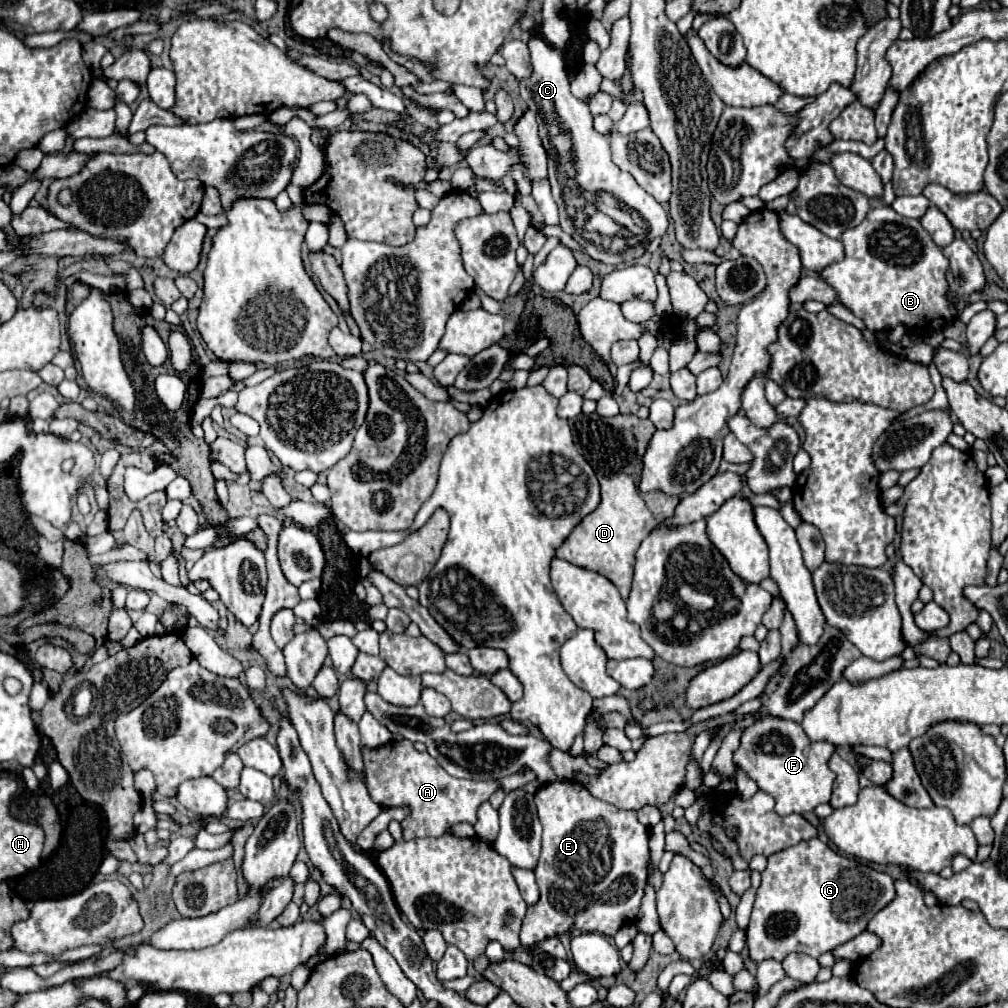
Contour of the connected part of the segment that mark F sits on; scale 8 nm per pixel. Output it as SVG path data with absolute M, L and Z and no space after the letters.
M763 718L763 722L755 722L755 726L749 726L743 732L741 746L733 754L735 766L747 772L751 780L757 782L761 790L767 790L775 798L775 812L781 816L787 814L803 814L815 810L819 804L829 802L831 798L831 786L835 782L835 772L829 768L829 758L837 752L837 746L831 742L811 742L807 734L803 734L803 728L797 722L783 722L781 718Z

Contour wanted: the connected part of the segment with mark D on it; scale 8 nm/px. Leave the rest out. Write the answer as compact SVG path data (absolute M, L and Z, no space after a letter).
M581 414L581 416L573 418L571 430L573 430L573 442L575 442L579 454L585 460L589 460L593 470L597 472L597 480L601 484L601 504L595 512L591 512L587 518L583 518L583 522L573 530L573 534L567 538L567 542L563 542L563 546L557 550L557 558L603 574L607 580L611 580L619 588L621 596L627 598L634 575L635 552L639 550L643 538L647 538L647 534L651 534L661 523L655 520L655 516L651 514L651 510L647 508L647 504L643 500L643 494L647 493L639 492L643 452L647 450L647 446L651 442L655 426L651 420L641 420L639 416L633 416L633 414L627 414L627 416L617 414L613 418L603 418L597 414L589 414L589 416Z

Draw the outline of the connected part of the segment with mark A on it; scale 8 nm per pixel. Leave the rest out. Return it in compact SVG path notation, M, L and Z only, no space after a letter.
M407 740L389 742L387 746L379 746L379 750L363 750L363 762L365 762L365 770L367 770L367 790L377 804L389 806L389 808L409 804L411 816L401 822L405 840L423 838L423 836L441 836L447 832L447 828L451 824L459 824L459 822L475 824L477 808L485 800L489 800L489 796L499 788L499 784L495 784L495 780L479 782L479 780L451 778L427 752L417 752L413 748L413 742L407 742Z

